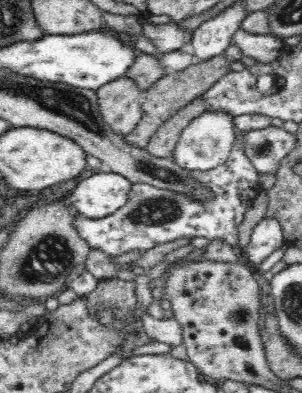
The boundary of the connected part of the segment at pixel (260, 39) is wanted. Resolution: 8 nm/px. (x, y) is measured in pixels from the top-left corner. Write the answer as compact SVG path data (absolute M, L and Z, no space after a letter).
M239 28L233 36L233 44L239 48L243 57L253 58L259 64L271 64L283 56L285 42L269 34L248 33Z

